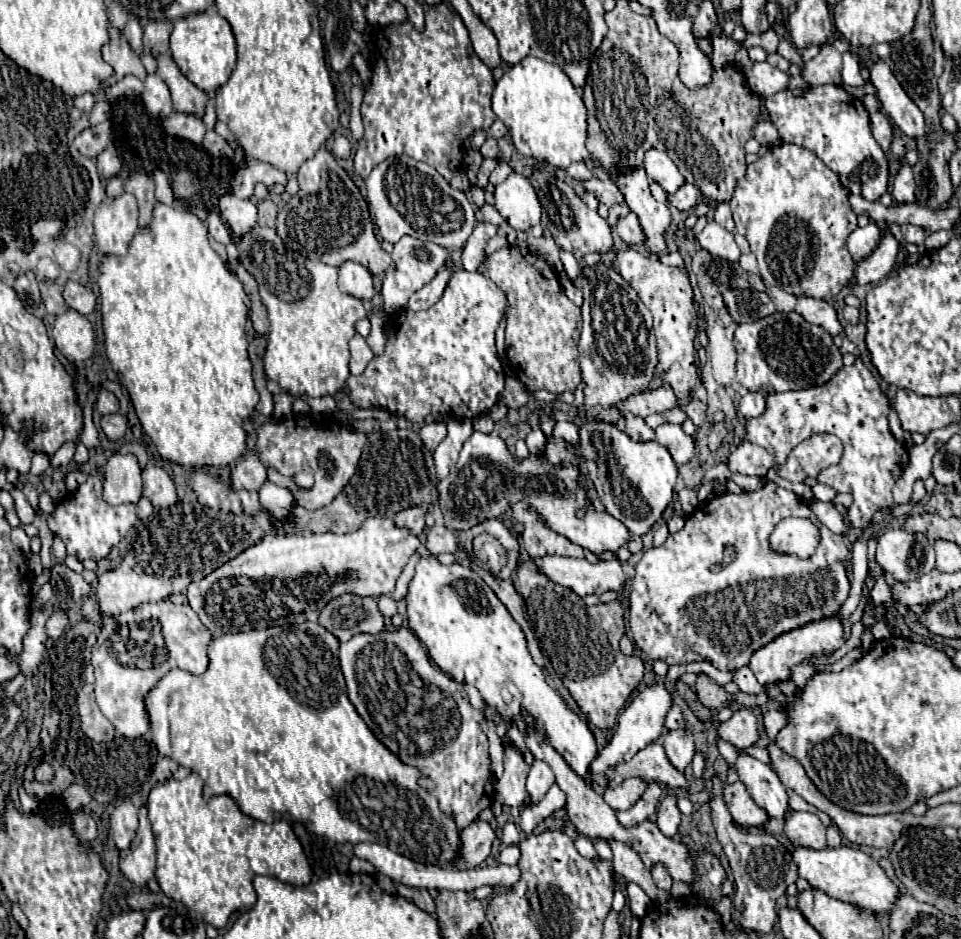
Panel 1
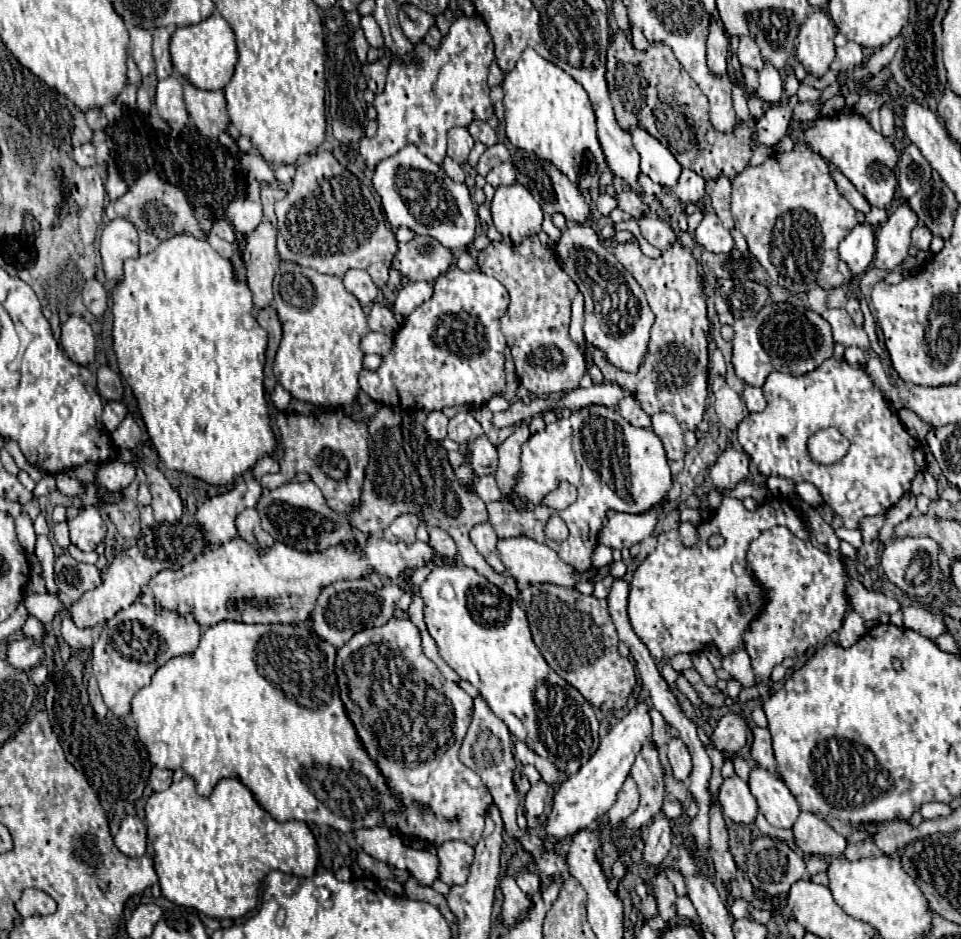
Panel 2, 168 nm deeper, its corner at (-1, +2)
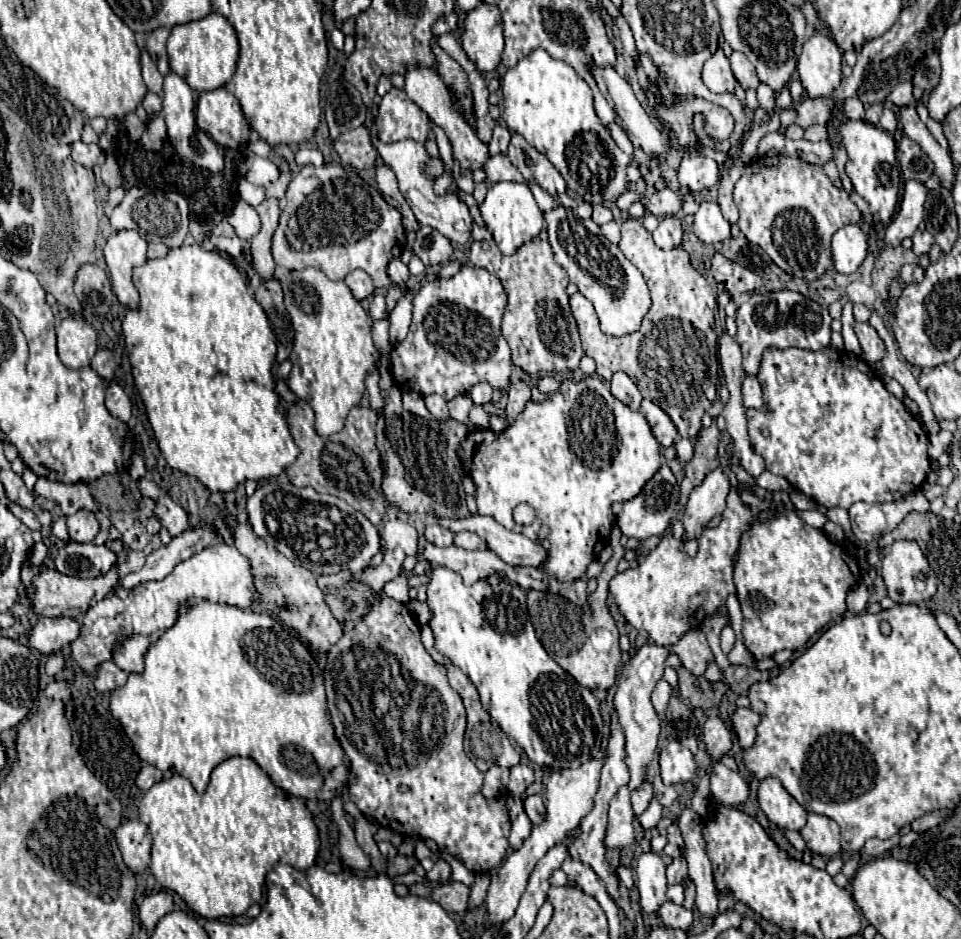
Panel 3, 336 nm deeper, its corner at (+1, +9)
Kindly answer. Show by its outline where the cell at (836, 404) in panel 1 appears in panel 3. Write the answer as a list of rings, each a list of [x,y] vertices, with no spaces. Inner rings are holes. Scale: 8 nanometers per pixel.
[[[825,347],[821,351],[803,351],[803,349],[767,349],[761,361],[761,369],[757,375],[761,387],[763,387],[763,399],[765,399],[765,409],[747,409],[747,429],[751,437],[751,447],[755,453],[759,453],[765,459],[767,471],[785,477],[795,489],[805,493],[807,497],[815,499],[823,507],[843,507],[849,509],[857,501],[865,503],[883,503],[883,501],[895,501],[907,493],[913,493],[919,489],[927,477],[929,471],[929,457],[927,457],[927,433],[923,431],[921,423],[911,417],[911,413],[905,409],[905,405],[895,399],[883,385],[883,381],[875,375],[875,371],[861,359],[851,359],[843,351],[835,351],[831,347]]]

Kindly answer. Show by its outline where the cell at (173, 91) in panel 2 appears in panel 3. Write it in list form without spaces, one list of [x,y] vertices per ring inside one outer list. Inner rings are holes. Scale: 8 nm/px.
[[[169,73],[163,81],[163,97],[161,97],[161,117],[167,123],[167,135],[171,145],[175,147],[175,151],[183,157],[187,157],[189,161],[193,161],[199,167],[209,169],[211,173],[219,173],[223,169],[223,155],[219,155],[217,145],[213,143],[211,137],[207,137],[203,131],[197,129],[195,125],[195,103],[193,103],[193,91],[187,85],[187,81],[183,77],[179,77],[177,73]]]

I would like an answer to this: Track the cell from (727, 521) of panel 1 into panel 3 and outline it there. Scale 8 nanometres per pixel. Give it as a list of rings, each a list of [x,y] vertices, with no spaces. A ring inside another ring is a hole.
[[[731,489],[729,497],[727,497],[727,507],[723,511],[723,519],[721,525],[715,529],[705,529],[699,537],[699,551],[695,557],[689,557],[683,551],[683,541],[675,539],[671,533],[667,533],[665,537],[661,537],[659,545],[655,547],[655,551],[651,551],[643,563],[639,563],[639,567],[627,569],[625,573],[617,573],[611,583],[609,583],[609,595],[613,597],[615,605],[619,607],[621,615],[639,631],[645,633],[655,645],[661,647],[669,647],[675,645],[689,629],[699,627],[701,621],[705,621],[709,615],[719,613],[727,625],[731,625],[729,621],[729,611],[727,611],[727,597],[735,595],[735,583],[733,583],[733,563],[735,563],[735,551],[739,547],[739,539],[741,533],[757,523],[765,523],[769,519],[773,519],[775,515],[779,515],[781,509],[771,511],[771,509],[763,509],[757,515],[753,515],[753,511],[739,499],[739,491]]]

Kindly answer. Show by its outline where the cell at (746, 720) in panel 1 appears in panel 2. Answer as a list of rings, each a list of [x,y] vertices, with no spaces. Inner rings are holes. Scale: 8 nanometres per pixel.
[[[725,714],[713,734],[711,734],[711,744],[713,748],[717,748],[719,752],[739,752],[745,746],[747,740],[747,724],[743,722],[743,718],[739,714]]]

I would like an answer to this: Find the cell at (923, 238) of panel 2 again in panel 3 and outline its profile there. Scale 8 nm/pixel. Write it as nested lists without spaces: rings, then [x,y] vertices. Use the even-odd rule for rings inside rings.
[[[917,229],[913,235],[913,253],[915,255],[927,255],[933,245],[933,235],[929,231]]]

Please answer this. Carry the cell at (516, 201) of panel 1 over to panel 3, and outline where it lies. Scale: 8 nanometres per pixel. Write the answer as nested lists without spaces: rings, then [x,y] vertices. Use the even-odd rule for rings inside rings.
[[[493,183],[491,189],[487,191],[485,201],[479,205],[479,209],[481,209],[487,229],[491,231],[491,235],[497,241],[503,255],[515,253],[515,249],[519,245],[523,245],[523,241],[537,237],[545,225],[543,213],[537,207],[529,185],[525,185],[525,183]]]

